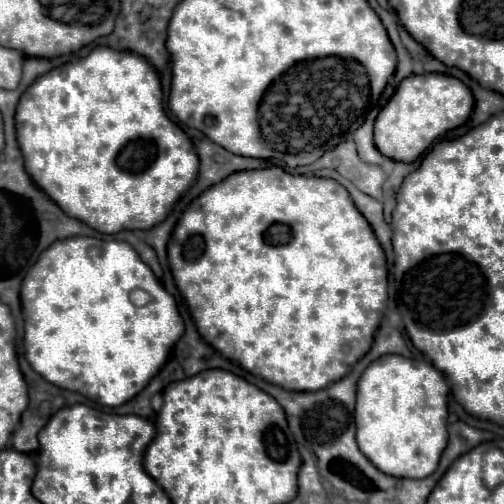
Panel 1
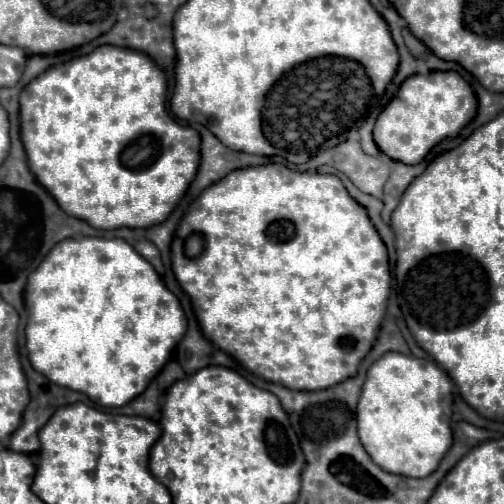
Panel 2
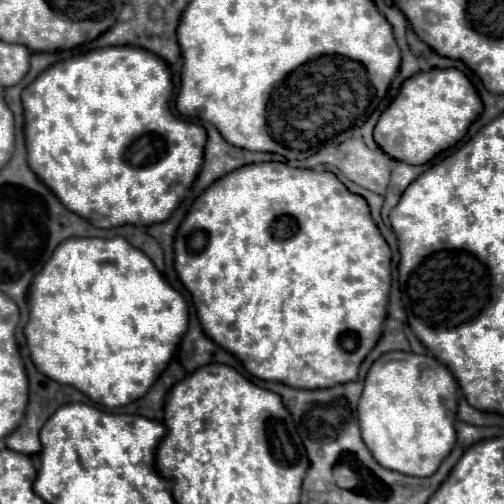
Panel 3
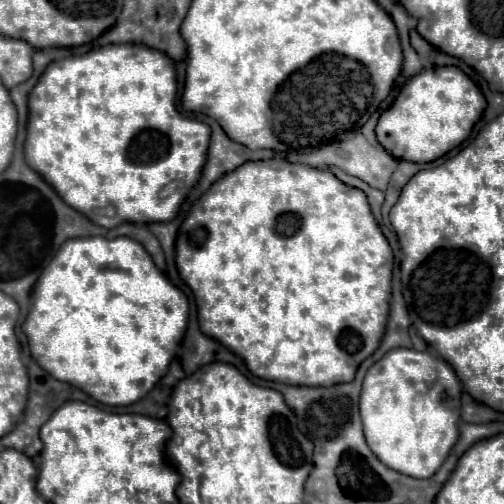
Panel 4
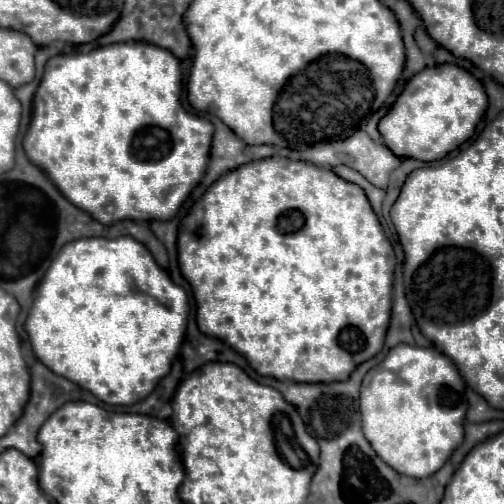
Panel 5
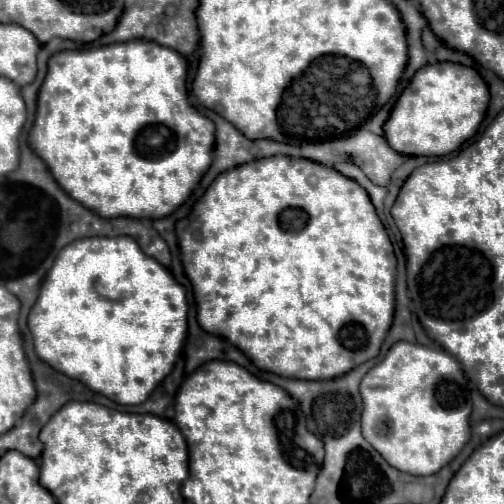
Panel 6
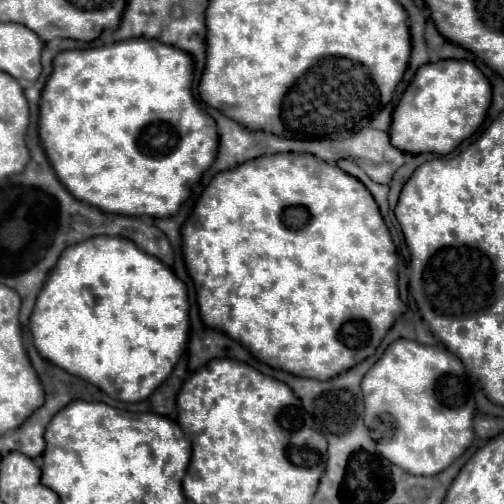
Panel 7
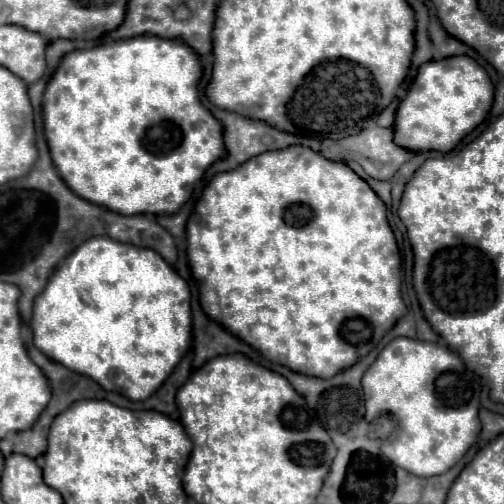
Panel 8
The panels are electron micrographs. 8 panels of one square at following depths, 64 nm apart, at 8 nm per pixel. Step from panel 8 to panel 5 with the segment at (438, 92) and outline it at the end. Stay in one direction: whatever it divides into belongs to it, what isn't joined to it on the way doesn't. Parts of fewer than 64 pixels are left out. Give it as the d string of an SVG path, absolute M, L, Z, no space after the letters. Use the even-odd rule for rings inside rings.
M442 64L414 74L378 128L384 144L396 156L422 162L440 160L474 134L486 106L488 96L484 86L468 70L456 64Z

